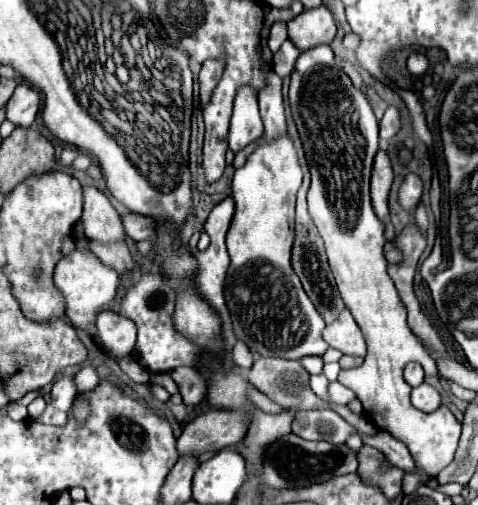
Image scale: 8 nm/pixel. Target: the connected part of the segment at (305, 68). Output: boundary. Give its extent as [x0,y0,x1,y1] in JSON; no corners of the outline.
[290,46,460,478]

